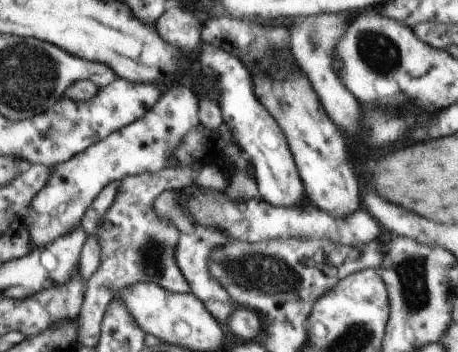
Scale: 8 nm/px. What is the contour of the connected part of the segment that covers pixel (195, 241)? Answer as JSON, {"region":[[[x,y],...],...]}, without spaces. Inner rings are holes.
{"region":[[[166,190],[159,195],[158,201],[155,202],[155,211],[159,216],[168,223],[171,223],[179,230],[179,243],[175,247],[175,258],[178,260],[180,271],[190,284],[191,292],[204,303],[206,309],[216,318],[216,321],[222,327],[226,325],[231,318],[233,311],[236,309],[236,303],[231,300],[230,294],[216,281],[208,271],[208,256],[216,247],[222,247],[232,238],[228,238],[213,227],[204,227],[196,224],[188,214],[181,210],[181,206],[177,199],[179,191]]]}

